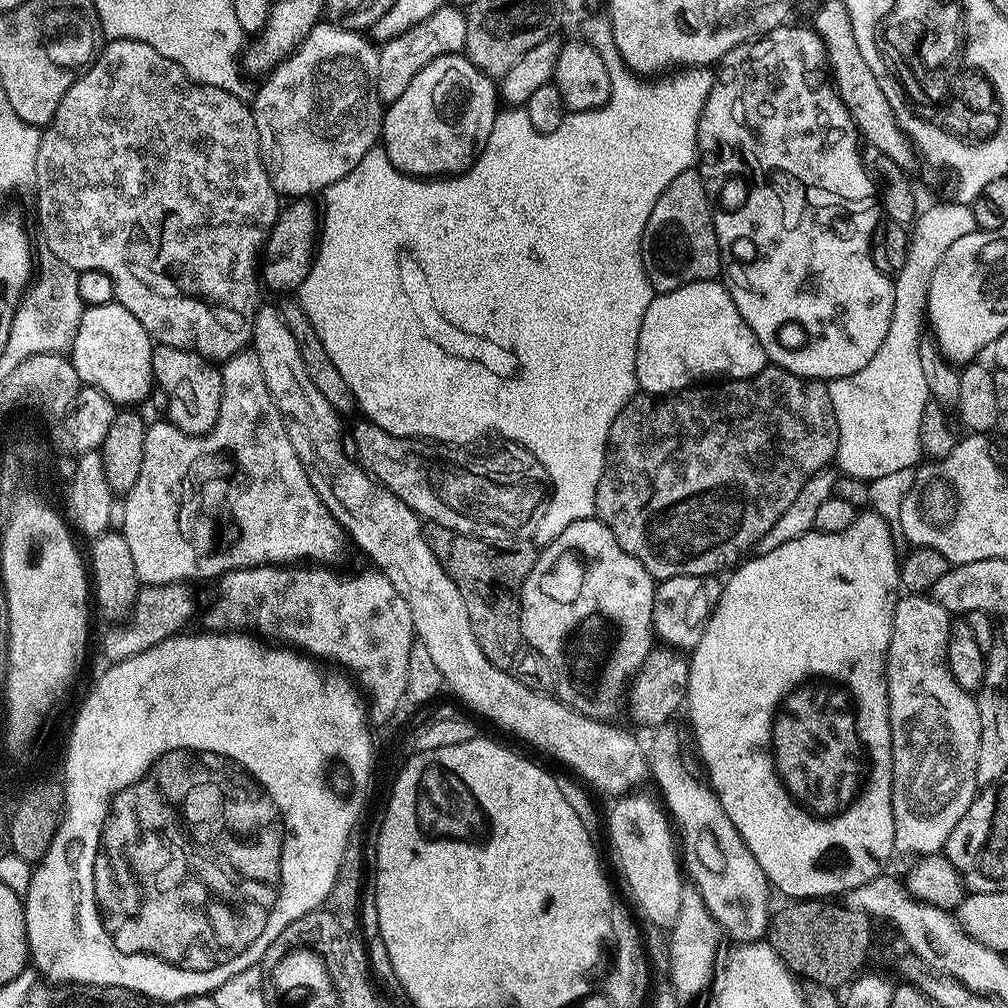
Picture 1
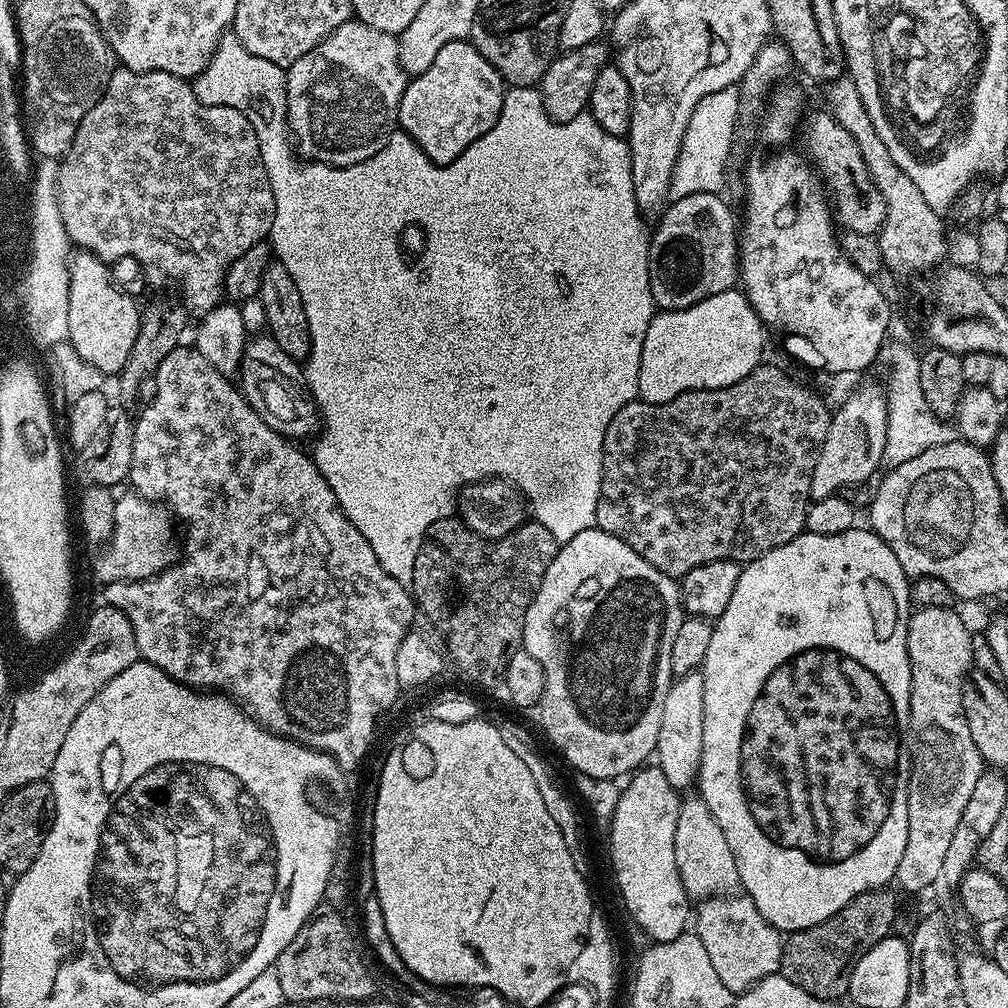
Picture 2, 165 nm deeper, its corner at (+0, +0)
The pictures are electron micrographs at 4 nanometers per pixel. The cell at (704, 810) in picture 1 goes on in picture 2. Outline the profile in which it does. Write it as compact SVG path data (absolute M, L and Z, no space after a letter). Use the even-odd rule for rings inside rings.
M716 894L699 901L700 909L694 912L694 931L722 984L731 992L741 993L764 976L772 976L779 971L783 937L770 922L766 922L748 895L728 895Z

